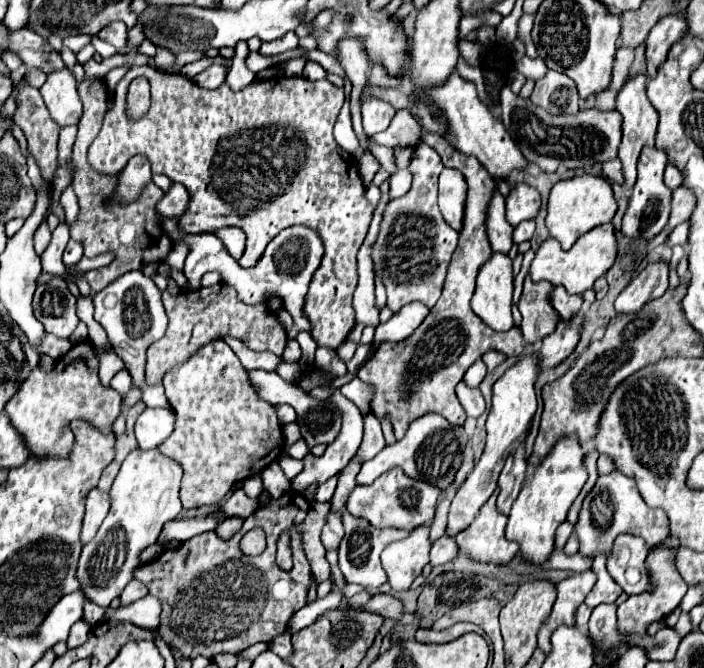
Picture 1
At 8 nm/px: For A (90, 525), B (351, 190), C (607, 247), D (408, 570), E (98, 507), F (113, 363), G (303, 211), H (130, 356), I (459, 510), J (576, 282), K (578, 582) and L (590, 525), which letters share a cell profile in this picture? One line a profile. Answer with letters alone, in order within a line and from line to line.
A E
B G
C J
D
F
H
I
K
L

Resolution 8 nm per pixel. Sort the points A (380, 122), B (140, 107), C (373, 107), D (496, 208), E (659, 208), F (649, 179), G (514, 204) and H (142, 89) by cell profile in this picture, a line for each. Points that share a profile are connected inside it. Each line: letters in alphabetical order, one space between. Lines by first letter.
A C
B H
D
E F
G

